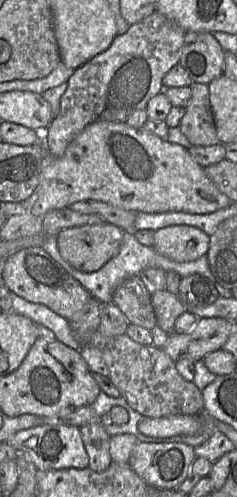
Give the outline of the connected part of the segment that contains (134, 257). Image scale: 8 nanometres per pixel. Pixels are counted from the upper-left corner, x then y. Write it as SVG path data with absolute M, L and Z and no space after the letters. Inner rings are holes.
M124 232L119 253L98 271L91 273L77 271L70 267L65 261L63 261L63 267L78 280L86 290L88 290L92 297L96 298L102 304L113 303L112 299L116 288L125 280L140 275L140 273L147 268L160 268L167 273L173 271L178 273L181 277L186 277L195 273L205 277L211 277L206 255L203 255L194 261L176 262L157 253L153 247L141 244L130 232Z

